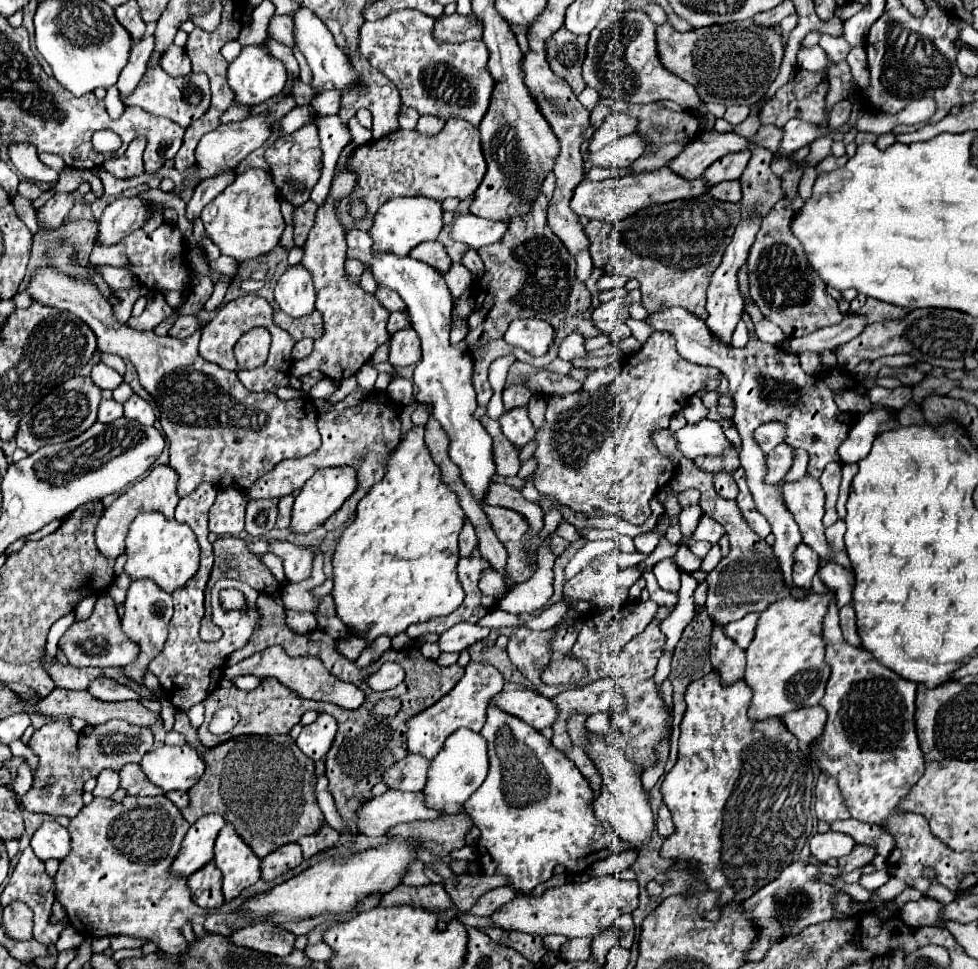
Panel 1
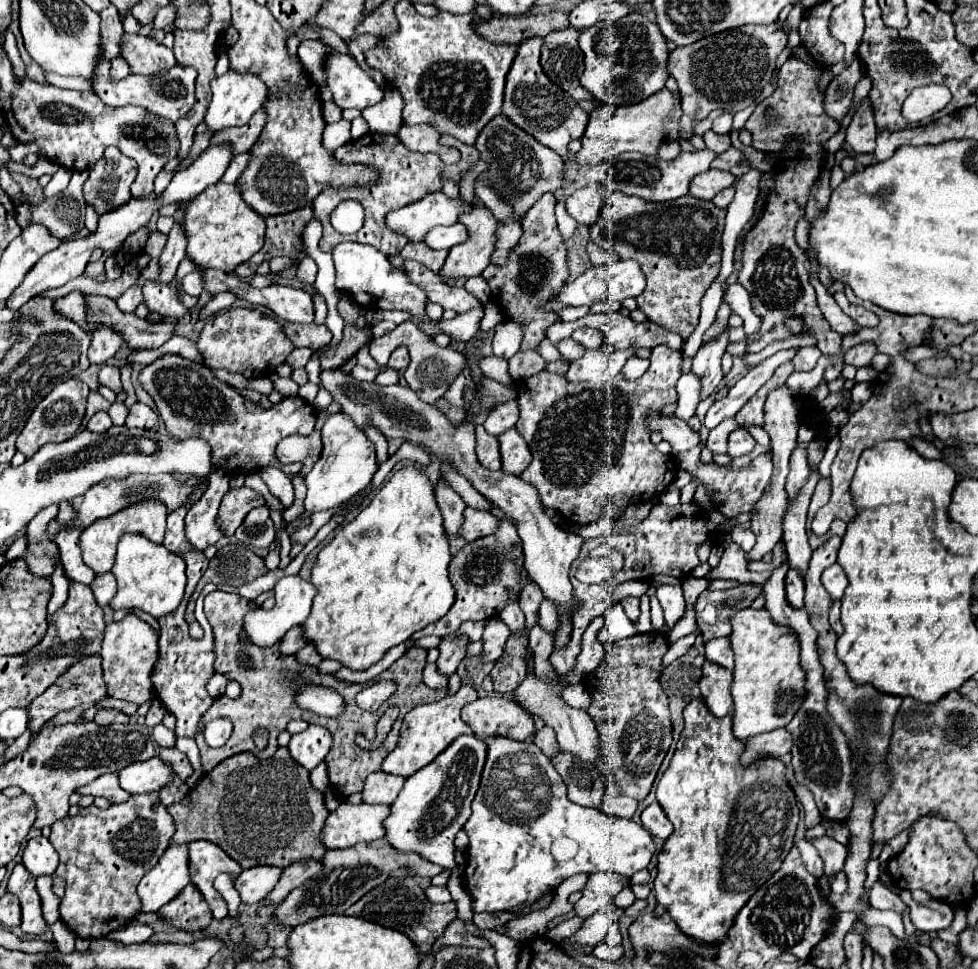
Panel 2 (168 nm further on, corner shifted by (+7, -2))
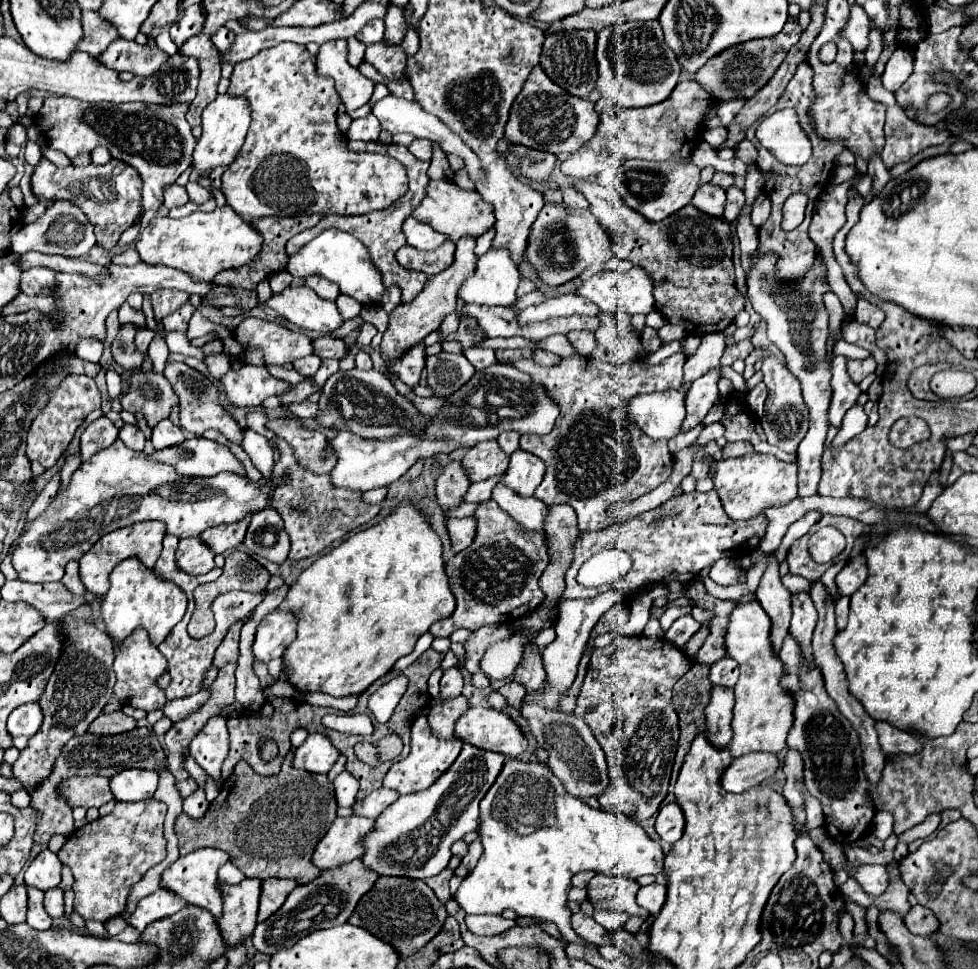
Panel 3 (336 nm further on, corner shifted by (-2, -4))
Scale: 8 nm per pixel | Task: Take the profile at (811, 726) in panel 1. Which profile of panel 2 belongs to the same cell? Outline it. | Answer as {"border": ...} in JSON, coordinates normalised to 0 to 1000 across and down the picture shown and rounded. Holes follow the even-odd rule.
{"border":[[[797,750],[786,756],[778,756],[778,759],[764,763],[764,773],[762,773],[762,779],[758,781],[758,787],[768,789],[772,787],[774,779],[801,781],[809,777],[809,771],[811,771],[811,759],[805,752]]]}

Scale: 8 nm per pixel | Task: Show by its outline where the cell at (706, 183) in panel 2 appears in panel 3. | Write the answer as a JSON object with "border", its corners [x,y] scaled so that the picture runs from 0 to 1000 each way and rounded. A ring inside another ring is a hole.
{"border":[[[722,189],[712,197],[708,212],[726,224],[738,224],[740,222],[740,207],[742,207],[742,197],[732,195],[732,191]]]}

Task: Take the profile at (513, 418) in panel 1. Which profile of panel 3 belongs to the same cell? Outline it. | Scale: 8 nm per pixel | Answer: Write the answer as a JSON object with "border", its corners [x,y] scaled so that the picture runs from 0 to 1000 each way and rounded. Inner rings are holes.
{"border":[[[530,463],[521,470],[521,482],[515,488],[515,501],[528,507],[534,513],[544,513],[548,503],[554,498],[556,492],[556,478],[542,467]]]}

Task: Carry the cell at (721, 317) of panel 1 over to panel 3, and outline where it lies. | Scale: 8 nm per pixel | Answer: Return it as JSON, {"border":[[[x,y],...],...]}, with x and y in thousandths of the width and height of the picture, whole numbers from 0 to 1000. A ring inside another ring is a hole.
{"border":[[[728,381],[720,389],[716,389],[708,395],[708,399],[701,408],[701,432],[697,439],[699,447],[710,443],[714,437],[718,437],[722,426],[728,422],[728,418],[734,410],[734,393],[736,393],[736,385],[732,381]]]}

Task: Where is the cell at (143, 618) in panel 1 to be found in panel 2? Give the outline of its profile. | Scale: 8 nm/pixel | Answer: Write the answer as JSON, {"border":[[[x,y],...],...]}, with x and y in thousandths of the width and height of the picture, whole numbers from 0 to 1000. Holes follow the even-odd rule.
{"border":[[[130,633],[124,641],[111,643],[105,657],[105,699],[111,711],[113,719],[136,723],[140,728],[146,728],[148,723],[156,721],[156,705],[154,705],[154,692],[161,682],[161,651],[142,639],[138,633]]]}

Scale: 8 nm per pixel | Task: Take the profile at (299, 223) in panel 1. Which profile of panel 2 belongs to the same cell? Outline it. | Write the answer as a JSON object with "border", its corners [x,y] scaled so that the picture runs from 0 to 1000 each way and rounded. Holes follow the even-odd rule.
{"border":[[[317,213],[304,216],[300,220],[273,224],[271,226],[273,228],[273,243],[271,243],[269,257],[265,261],[261,261],[255,269],[246,271],[238,282],[246,288],[255,288],[263,282],[263,276],[277,265],[291,263],[291,265],[302,267],[302,263],[306,263],[310,257],[308,240],[319,225],[320,215]]]}

